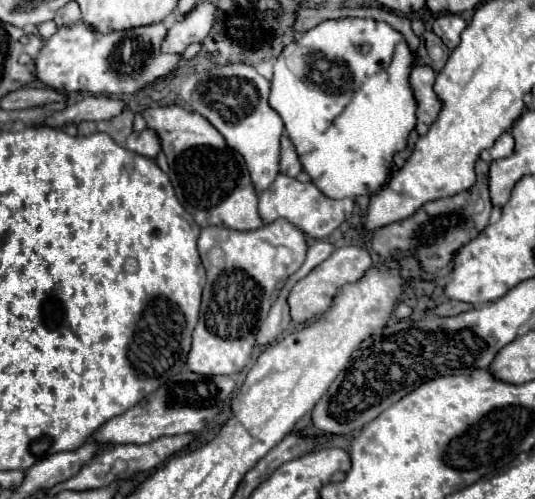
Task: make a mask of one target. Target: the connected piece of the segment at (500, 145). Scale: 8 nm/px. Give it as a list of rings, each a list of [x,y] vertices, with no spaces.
[[[503,133],[503,135],[495,141],[495,145],[493,145],[491,149],[487,149],[487,151],[481,153],[481,159],[487,161],[487,163],[491,163],[491,161],[495,161],[495,159],[509,157],[509,155],[513,153],[513,147],[515,147],[515,143],[513,143],[511,133]]]

